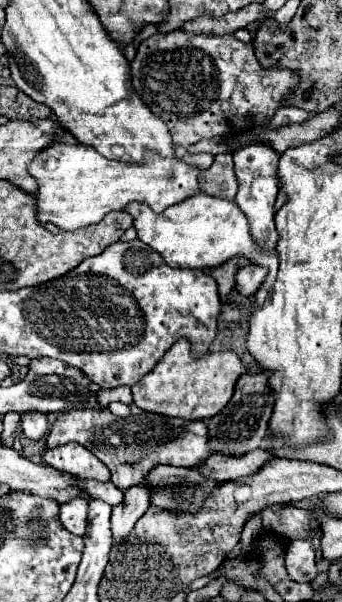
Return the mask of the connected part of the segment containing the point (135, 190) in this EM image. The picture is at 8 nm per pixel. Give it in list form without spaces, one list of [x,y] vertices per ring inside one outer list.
[[[79,142],[49,144],[29,164],[29,174],[37,180],[37,220],[41,224],[55,224],[61,230],[77,230],[89,224],[97,224],[105,214],[123,210],[129,202],[149,204],[153,212],[193,196],[199,192],[199,170],[183,160],[161,158],[155,152],[145,154],[145,164],[125,164],[107,160],[93,146]]]

